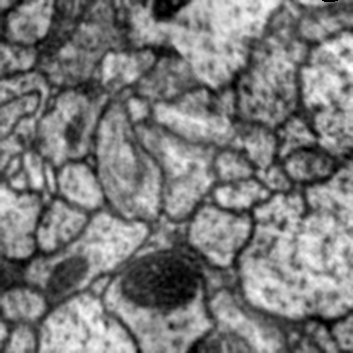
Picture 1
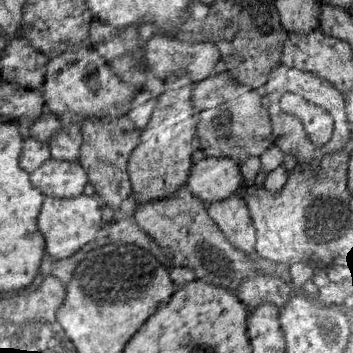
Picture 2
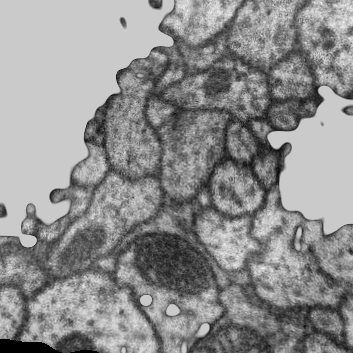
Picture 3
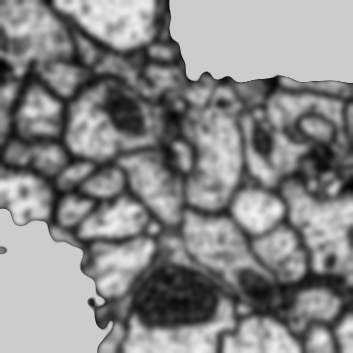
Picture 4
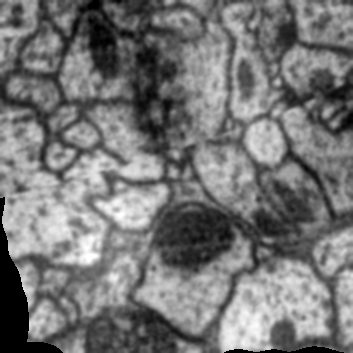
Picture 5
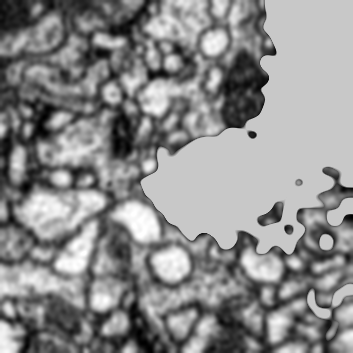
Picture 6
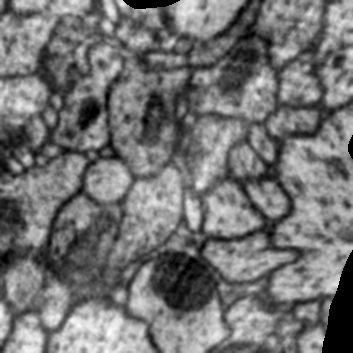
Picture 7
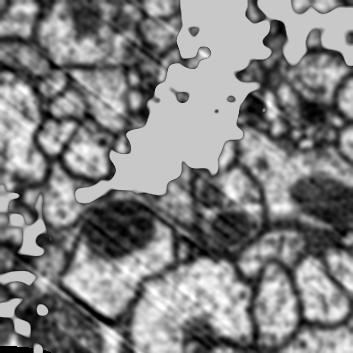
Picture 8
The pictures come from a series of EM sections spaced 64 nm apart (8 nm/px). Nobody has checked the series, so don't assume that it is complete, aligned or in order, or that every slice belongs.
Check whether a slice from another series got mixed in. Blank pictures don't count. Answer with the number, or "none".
6

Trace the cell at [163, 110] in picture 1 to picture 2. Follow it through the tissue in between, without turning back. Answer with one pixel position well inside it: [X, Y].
[76, 84]

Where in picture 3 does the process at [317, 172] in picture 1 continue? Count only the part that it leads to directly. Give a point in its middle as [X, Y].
[291, 115]

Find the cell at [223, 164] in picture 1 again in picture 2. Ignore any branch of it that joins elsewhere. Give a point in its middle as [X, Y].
[66, 145]

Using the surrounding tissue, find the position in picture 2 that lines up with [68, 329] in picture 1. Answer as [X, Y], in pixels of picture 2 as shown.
[214, 321]

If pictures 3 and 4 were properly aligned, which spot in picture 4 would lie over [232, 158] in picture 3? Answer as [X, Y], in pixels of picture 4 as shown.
[122, 200]

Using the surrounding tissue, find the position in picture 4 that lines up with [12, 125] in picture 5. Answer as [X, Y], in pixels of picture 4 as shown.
[15, 185]

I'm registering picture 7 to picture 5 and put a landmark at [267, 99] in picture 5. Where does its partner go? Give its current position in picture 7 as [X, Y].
[58, 138]

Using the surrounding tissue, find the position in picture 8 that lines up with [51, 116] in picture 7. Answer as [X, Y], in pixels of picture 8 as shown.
[271, 88]

